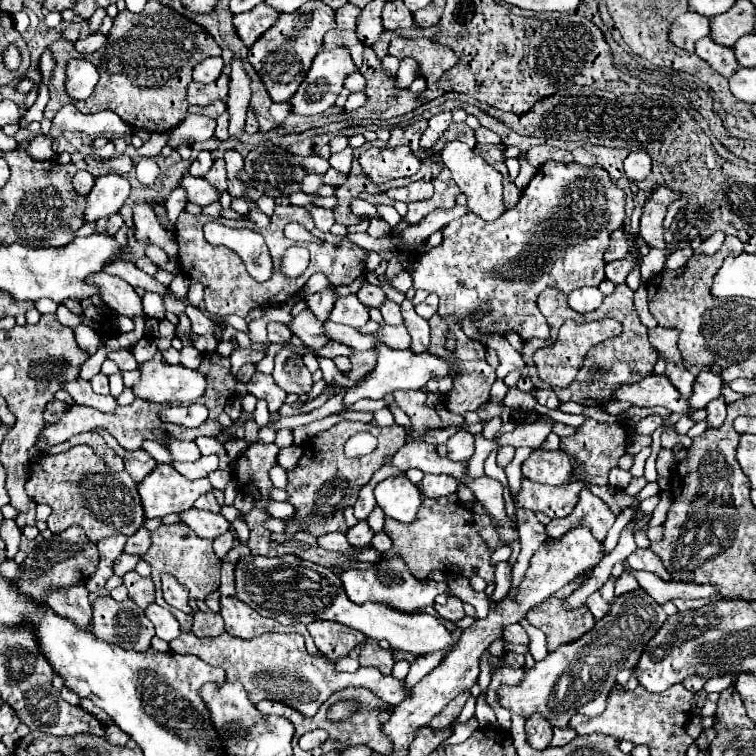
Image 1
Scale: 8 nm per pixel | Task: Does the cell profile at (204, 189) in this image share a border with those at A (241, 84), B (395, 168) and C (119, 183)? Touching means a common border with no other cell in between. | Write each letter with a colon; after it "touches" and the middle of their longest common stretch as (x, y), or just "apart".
A: apart
B: apart
C: apart

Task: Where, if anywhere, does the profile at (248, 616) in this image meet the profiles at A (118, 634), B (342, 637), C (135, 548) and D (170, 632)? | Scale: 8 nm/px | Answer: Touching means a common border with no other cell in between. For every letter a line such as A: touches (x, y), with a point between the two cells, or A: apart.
A: apart
B: touches (312, 639)
C: apart
D: apart

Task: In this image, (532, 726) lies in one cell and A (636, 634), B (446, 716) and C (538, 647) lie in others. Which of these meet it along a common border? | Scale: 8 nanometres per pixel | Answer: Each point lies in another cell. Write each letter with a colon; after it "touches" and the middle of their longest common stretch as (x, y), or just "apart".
A: touches (543, 718)
B: apart
C: apart

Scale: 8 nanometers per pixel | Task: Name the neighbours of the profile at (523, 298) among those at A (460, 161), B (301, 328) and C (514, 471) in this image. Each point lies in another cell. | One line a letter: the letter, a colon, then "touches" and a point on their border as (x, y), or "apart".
A: touches (487, 220)
B: apart
C: apart

